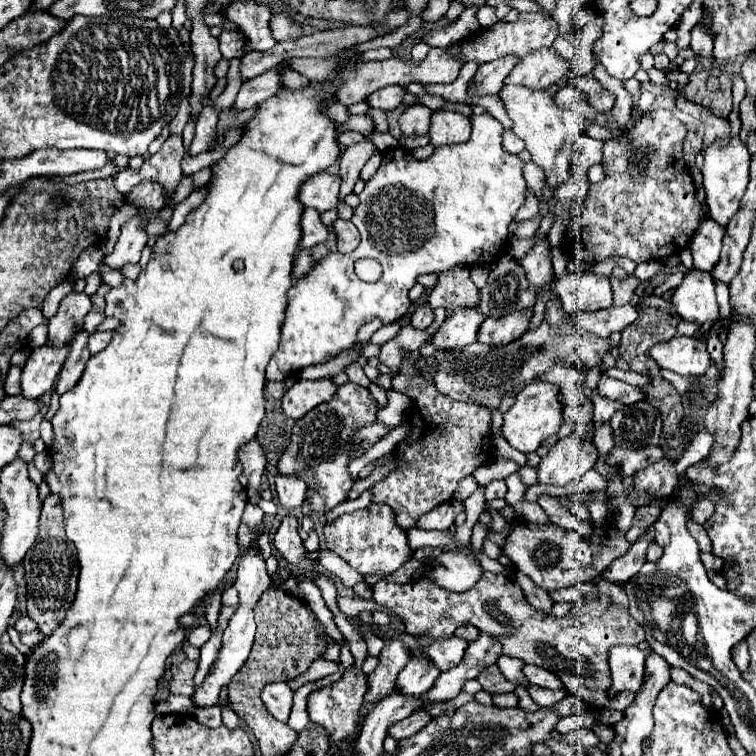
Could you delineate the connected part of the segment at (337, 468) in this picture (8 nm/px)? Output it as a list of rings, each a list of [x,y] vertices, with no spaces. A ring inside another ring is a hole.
[[[347,383],[337,389],[331,401],[317,405],[295,423],[289,447],[277,461],[277,473],[301,475],[301,479],[305,479],[307,503],[313,511],[323,513],[349,499],[349,491],[355,485],[355,481],[349,475],[351,451],[355,447],[353,439],[359,427],[375,423],[375,415],[377,403],[369,389],[359,387],[355,383]]]

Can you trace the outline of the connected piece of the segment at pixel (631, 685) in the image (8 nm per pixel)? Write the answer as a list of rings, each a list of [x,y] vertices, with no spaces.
[[[619,645],[609,651],[613,689],[637,693],[645,675],[645,653],[639,647]]]

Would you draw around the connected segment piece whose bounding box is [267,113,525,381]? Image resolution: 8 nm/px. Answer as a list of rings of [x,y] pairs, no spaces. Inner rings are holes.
[[[471,115],[471,123],[473,131],[467,143],[437,147],[425,161],[415,159],[411,153],[403,151],[403,147],[381,153],[381,165],[371,181],[365,183],[365,189],[359,195],[361,203],[351,219],[361,233],[359,247],[351,253],[329,253],[309,271],[307,277],[295,281],[287,291],[289,305],[281,327],[281,341],[267,365],[267,379],[281,381],[281,377],[297,375],[309,365],[331,361],[341,351],[349,349],[355,343],[359,327],[375,317],[383,323],[397,321],[411,307],[409,289],[417,283],[419,275],[447,271],[455,265],[493,265],[495,259],[507,251],[507,227],[517,209],[525,203],[525,179],[521,173],[523,161],[517,155],[503,151],[503,125],[493,115]],[[363,257],[381,263],[383,273],[379,281],[365,283],[355,275],[353,263]]]

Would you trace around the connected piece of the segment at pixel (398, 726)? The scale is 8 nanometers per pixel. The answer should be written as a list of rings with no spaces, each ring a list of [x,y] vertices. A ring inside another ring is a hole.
[[[425,709],[415,711],[415,713],[413,713],[413,715],[409,715],[407,719],[403,719],[403,721],[399,721],[399,723],[395,723],[393,727],[389,727],[389,735],[393,735],[395,739],[411,737],[411,735],[415,735],[417,731],[421,731],[423,727],[427,727],[427,723],[429,723],[431,719],[433,719],[433,717],[431,717]]]

